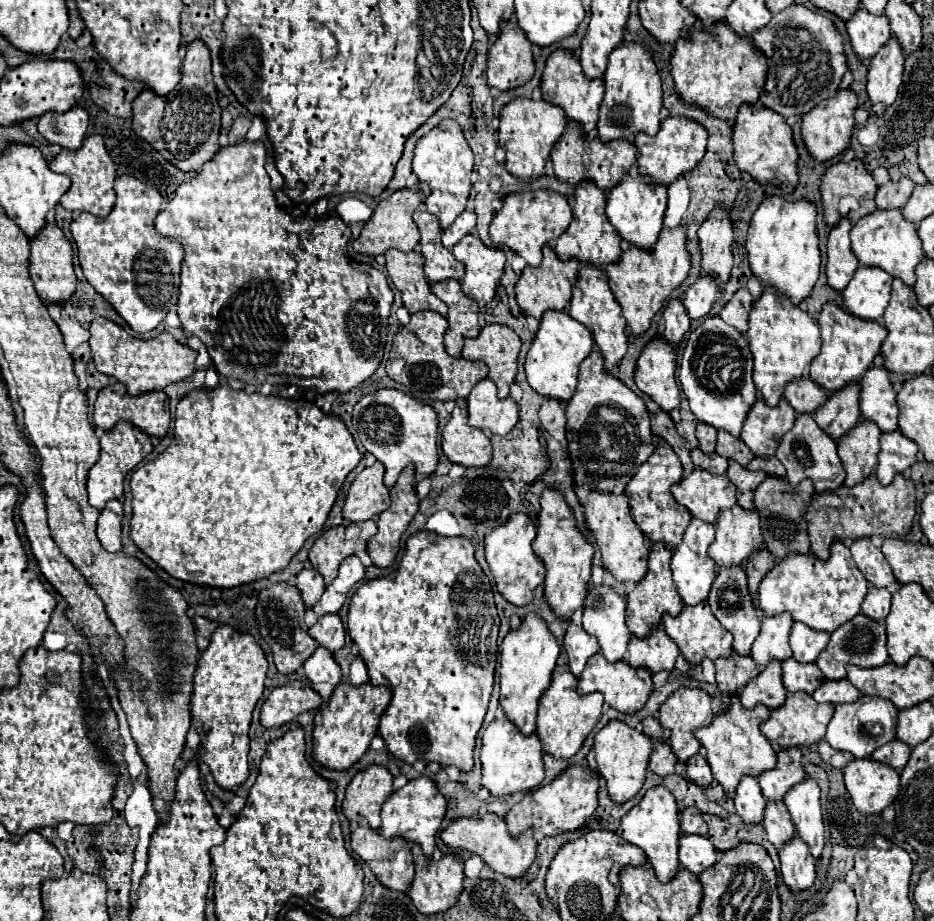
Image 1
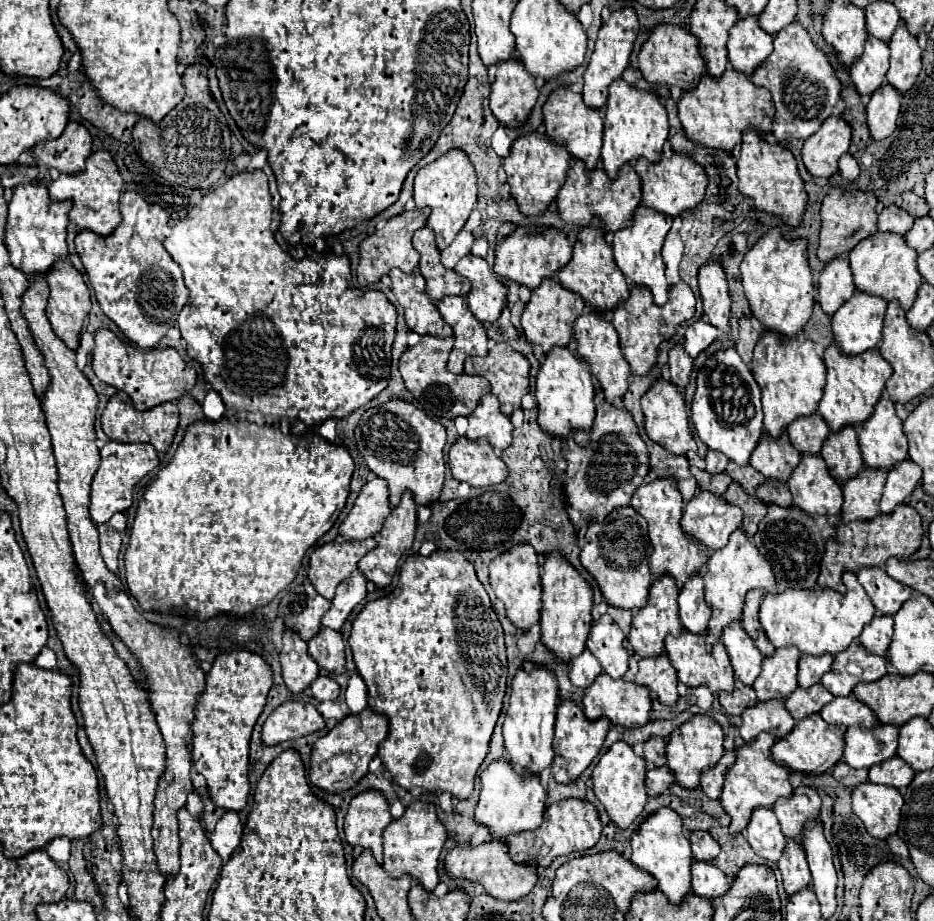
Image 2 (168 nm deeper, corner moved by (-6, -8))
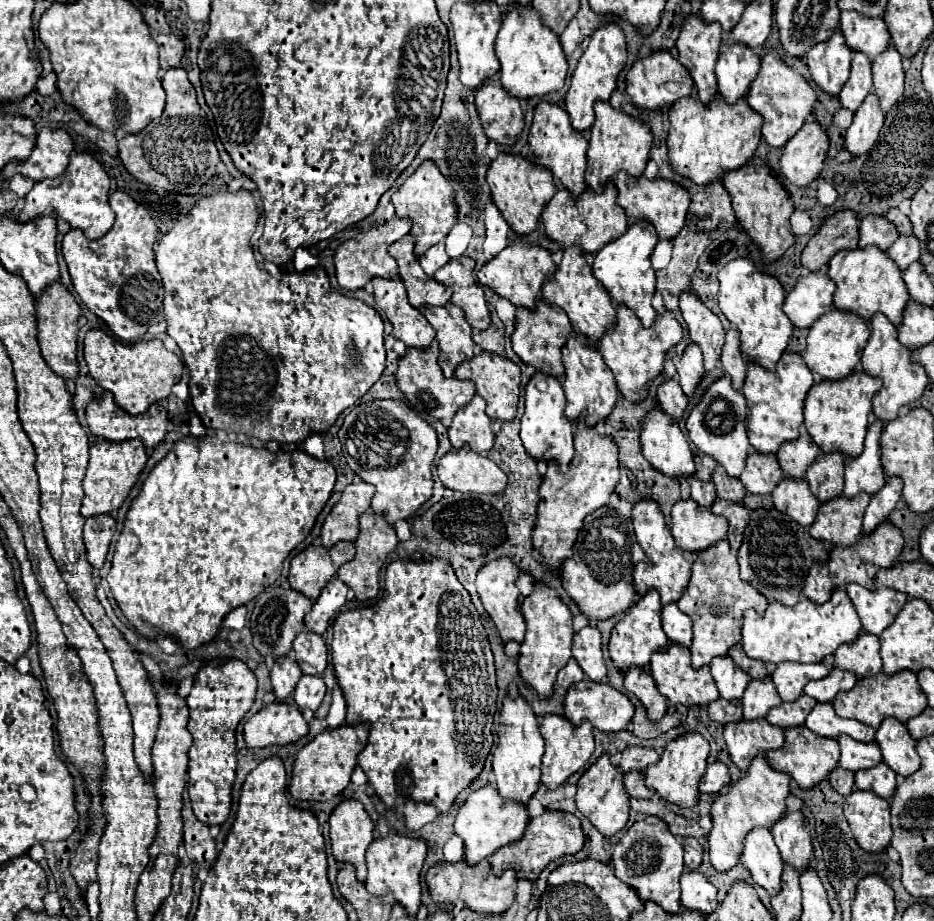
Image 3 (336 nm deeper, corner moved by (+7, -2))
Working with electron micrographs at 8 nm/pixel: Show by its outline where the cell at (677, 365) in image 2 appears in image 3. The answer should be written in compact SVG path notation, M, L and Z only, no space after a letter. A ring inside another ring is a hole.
M675 378L665 380L659 388L657 388L657 400L659 406L673 416L675 420L679 420L683 416L683 410L687 408L687 396L681 390L681 384Z

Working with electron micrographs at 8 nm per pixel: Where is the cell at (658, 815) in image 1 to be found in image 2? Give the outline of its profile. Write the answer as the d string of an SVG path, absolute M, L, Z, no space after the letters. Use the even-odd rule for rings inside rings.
M660 808L656 814L646 818L640 828L632 834L632 858L630 862L638 866L640 870L648 872L658 880L658 890L664 892L664 896L678 904L690 894L690 866L692 866L692 850L690 842L682 834L682 818L670 810Z

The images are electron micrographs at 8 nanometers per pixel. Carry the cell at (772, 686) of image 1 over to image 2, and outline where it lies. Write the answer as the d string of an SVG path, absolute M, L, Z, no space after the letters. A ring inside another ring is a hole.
M758 702L754 708L748 708L742 714L740 736L744 738L744 742L752 742L760 732L770 732L776 740L782 740L794 726L796 722L794 718L790 718L784 702Z

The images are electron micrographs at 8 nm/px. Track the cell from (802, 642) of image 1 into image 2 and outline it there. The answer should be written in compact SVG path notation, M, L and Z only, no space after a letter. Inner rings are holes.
M802 656L798 662L798 686L808 688L820 682L820 678L830 670L832 656Z

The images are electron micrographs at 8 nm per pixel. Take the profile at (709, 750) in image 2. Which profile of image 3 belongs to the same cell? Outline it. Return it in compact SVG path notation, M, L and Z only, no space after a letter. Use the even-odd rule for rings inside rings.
M687 732L687 734L671 740L665 746L659 762L651 764L645 770L645 784L649 788L653 788L661 798L675 802L683 808L691 808L697 804L697 798L699 798L697 784L699 784L701 776L705 774L707 756L709 756L709 742L699 732Z

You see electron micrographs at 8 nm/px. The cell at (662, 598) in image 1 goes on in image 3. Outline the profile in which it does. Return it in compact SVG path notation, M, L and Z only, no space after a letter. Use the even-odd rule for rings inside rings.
M649 590L639 602L635 602L625 616L615 624L609 640L609 656L615 666L625 672L629 666L647 666L651 654L665 648L669 644L663 628L661 628L661 600L657 590Z

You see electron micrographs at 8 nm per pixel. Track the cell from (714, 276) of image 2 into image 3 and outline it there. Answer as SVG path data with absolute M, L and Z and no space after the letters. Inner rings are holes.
M691 288L681 292L679 308L683 320L687 322L689 336L695 344L699 344L705 358L705 368L711 372L721 356L721 348L725 342L723 324L717 318L717 314L713 314Z

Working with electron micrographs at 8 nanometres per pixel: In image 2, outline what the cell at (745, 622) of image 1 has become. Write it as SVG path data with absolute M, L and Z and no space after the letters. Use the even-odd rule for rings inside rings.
M740 622L722 632L722 644L730 656L734 676L742 684L752 686L762 668L762 654L756 650L754 642L748 638Z

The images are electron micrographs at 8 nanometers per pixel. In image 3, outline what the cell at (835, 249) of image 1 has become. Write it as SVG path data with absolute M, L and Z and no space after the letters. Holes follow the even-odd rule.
M825 270L801 276L785 298L785 314L799 328L809 328L821 314L833 308L835 284Z

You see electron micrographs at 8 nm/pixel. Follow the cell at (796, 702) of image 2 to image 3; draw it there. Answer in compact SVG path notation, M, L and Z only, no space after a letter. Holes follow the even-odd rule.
M801 694L797 700L793 702L781 702L779 706L771 708L767 714L767 720L771 724L777 724L781 728L791 728L791 726L799 726L805 722L807 714L811 712L811 708L817 704L817 700L813 700L807 694Z

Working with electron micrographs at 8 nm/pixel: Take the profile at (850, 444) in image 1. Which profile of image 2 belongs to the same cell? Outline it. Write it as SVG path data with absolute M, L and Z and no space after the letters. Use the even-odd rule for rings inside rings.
M862 468L860 474L842 486L844 504L840 512L840 522L870 520L878 514L880 496L886 484L884 470Z

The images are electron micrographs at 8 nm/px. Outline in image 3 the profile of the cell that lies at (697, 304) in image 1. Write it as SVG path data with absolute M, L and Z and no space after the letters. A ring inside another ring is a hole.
M689 342L683 350L683 354L679 354L679 360L677 360L675 366L677 366L677 376L679 376L679 384L681 384L683 392L687 396L691 396L699 378L705 374L703 356L701 356L699 346Z

